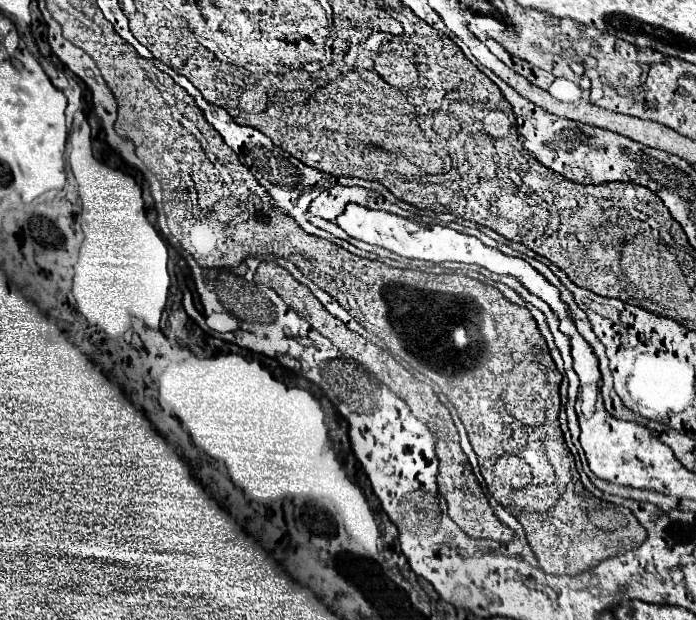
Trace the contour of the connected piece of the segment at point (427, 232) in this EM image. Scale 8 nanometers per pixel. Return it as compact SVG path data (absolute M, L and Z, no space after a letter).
M349 203L345 213L337 217L335 221L347 235L351 235L353 239L365 241L369 245L379 245L385 247L401 257L407 259L423 259L429 263L445 263L445 261L457 261L457 263L467 263L467 265L479 265L489 269L491 273L499 273L499 275L511 275L517 277L521 281L521 285L537 295L539 299L543 299L553 311L567 311L567 305L561 301L559 297L559 289L553 287L541 273L537 273L527 261L519 259L519 257L507 257L501 251L483 245L477 237L469 237L463 235L455 229L443 227L443 225L423 225L417 223L413 219L403 219L399 215L387 213L387 211L373 211L355 203Z

